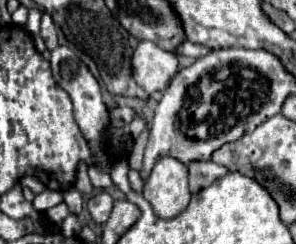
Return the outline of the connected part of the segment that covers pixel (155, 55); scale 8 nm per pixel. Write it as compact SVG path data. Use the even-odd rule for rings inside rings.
M150 40L138 42L132 54L134 80L148 92L158 92L168 86L172 76L178 72L178 58L172 52L162 50Z

